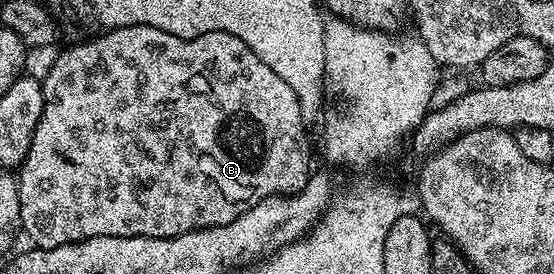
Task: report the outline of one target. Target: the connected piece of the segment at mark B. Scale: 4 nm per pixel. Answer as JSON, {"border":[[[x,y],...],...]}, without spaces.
{"border":[[[145,25],[109,28],[104,32],[91,39],[69,44],[69,49],[57,55],[48,74],[42,77],[42,119],[38,119],[38,127],[34,127],[30,151],[18,170],[18,181],[64,181],[64,195],[62,199],[56,199],[54,217],[36,217],[36,213],[20,211],[19,224],[24,225],[35,248],[62,247],[95,237],[177,237],[195,229],[228,225],[238,219],[238,215],[250,211],[250,207],[262,203],[262,199],[283,197],[304,188],[314,166],[312,149],[308,146],[310,129],[302,119],[298,95],[294,87],[288,86],[279,75],[274,75],[274,71],[270,71],[270,67],[266,67],[266,63],[262,63],[262,59],[258,59],[258,55],[254,55],[246,43],[242,43],[242,39],[226,31],[210,31],[201,37],[182,39],[166,31],[158,31],[158,27]]]}

